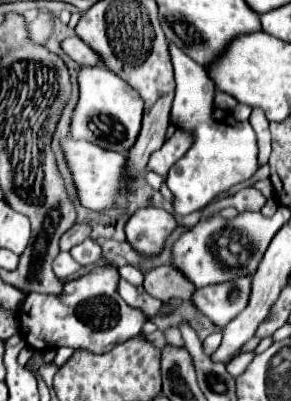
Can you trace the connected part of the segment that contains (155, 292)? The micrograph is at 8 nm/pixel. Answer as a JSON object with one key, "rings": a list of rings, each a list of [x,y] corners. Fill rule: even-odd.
{"rings":[[[171,265],[157,267],[145,275],[143,287],[157,299],[169,299],[169,297],[179,297],[189,301],[195,287],[183,277],[181,271],[177,271]]]}

